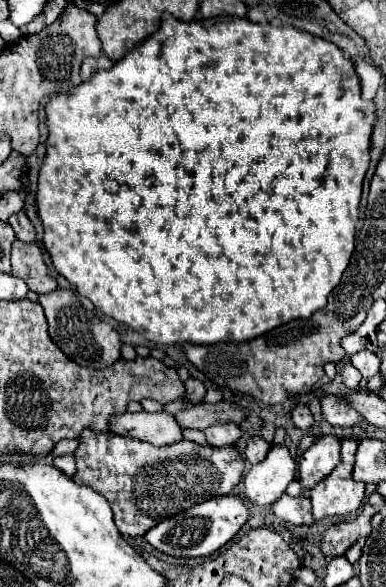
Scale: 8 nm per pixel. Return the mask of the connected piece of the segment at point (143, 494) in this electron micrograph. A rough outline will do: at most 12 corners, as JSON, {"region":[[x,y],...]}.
{"region":[[83,431],[79,485],[125,537],[239,485],[237,447]]}

